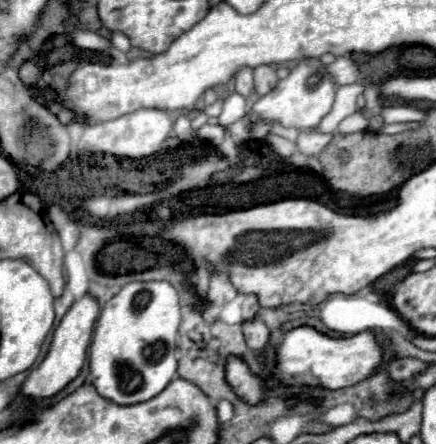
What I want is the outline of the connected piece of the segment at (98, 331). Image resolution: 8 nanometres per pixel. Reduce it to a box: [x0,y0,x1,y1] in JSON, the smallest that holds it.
[90,280,180,404]

